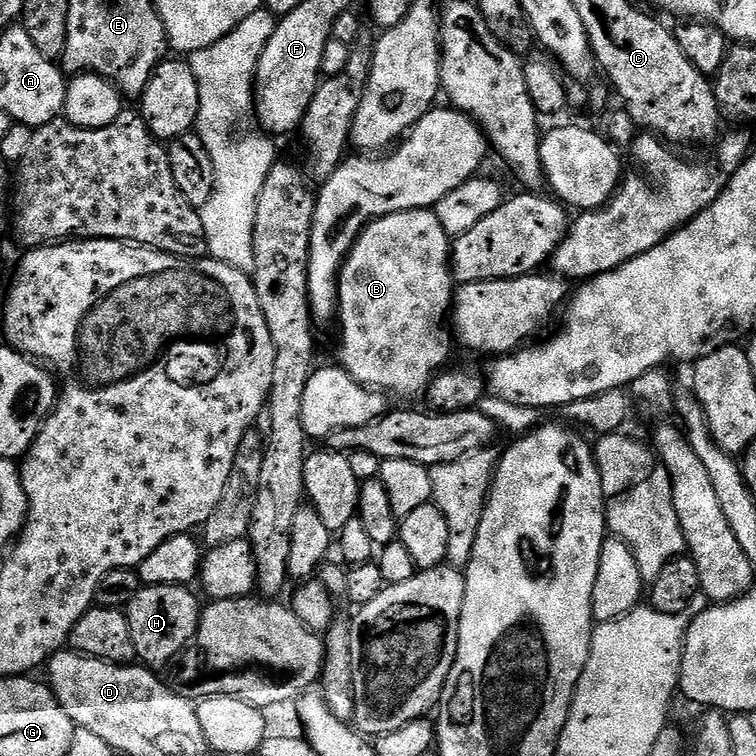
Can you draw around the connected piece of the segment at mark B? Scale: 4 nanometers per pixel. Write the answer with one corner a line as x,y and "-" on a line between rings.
411,208
405,212
395,212
389,216
383,216
370,223
356,239
340,269
339,277
339,311
340,322
340,360
339,367
345,368
355,380
373,390
379,390
385,394
393,392
396,396
420,396
427,393
428,385
436,379
438,373
445,367
444,364
452,356
452,344
454,336
450,331
449,316
454,299
454,281
452,279
452,245
446,229
442,226
439,215
435,211
426,208

